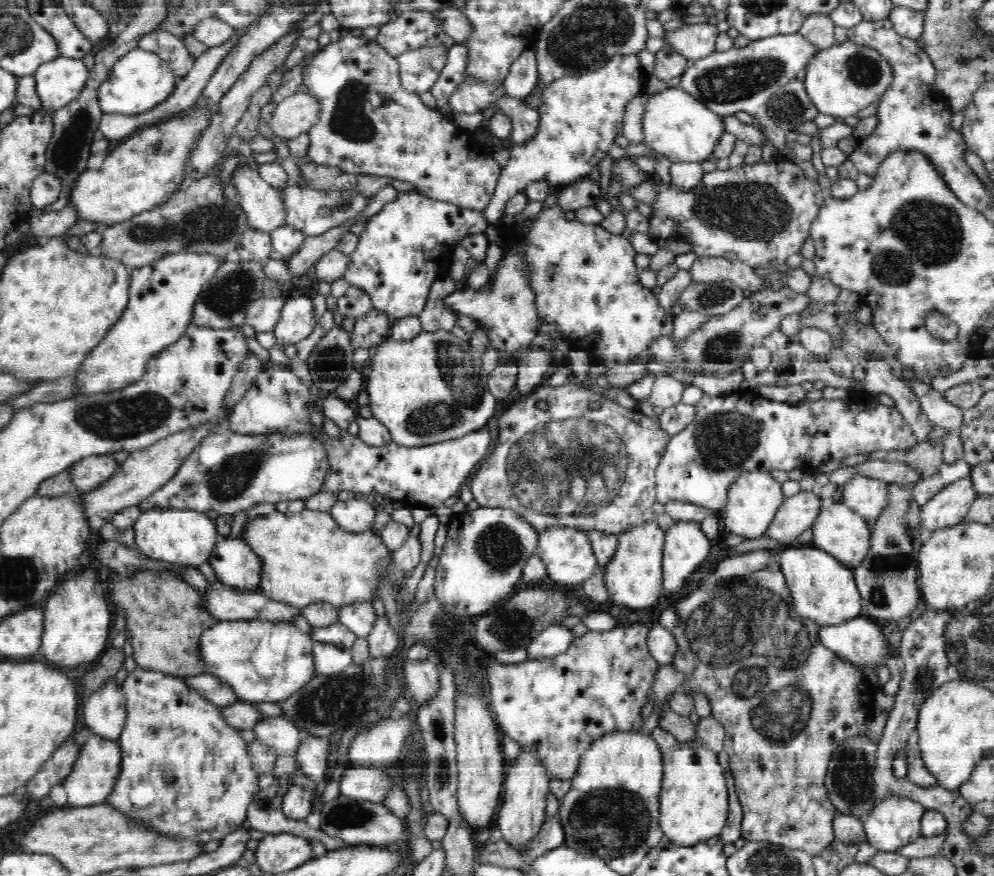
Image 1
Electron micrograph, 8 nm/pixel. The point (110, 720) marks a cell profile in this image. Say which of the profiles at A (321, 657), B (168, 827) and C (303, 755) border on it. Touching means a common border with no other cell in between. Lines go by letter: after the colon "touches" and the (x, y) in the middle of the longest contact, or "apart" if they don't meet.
A: apart
B: touches (125, 711)
C: apart

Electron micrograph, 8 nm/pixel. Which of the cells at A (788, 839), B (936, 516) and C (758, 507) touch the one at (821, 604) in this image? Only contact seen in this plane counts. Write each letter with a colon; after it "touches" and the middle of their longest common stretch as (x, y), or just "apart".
A: touches (793, 606)
B: apart
C: apart

